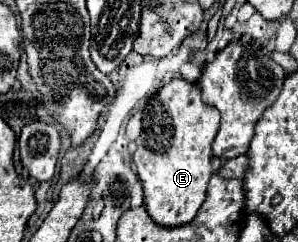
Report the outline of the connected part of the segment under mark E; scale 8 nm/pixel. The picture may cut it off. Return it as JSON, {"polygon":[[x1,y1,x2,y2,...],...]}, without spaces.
{"polygon":[[173,78,163,84,145,106,145,128,137,140,133,162,145,190,145,206,161,226,183,226,191,222,205,200,211,178,211,142,217,134,219,112,201,100,197,82]]}

